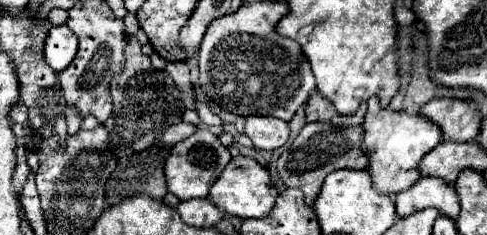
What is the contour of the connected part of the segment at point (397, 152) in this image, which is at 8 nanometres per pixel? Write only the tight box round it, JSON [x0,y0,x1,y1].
[362,97,442,193]

